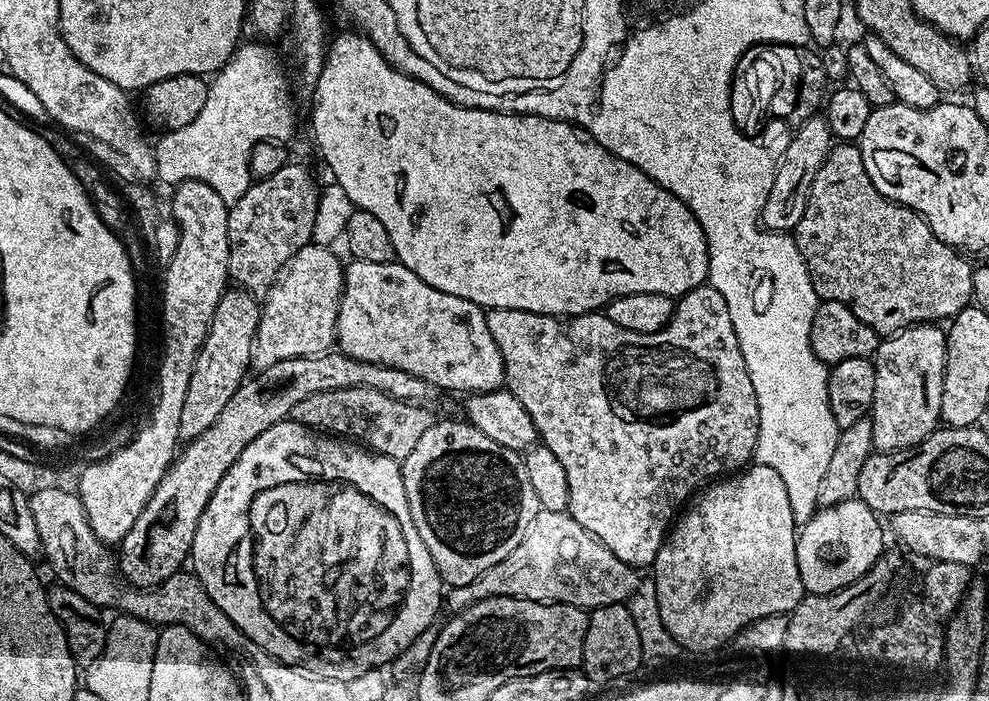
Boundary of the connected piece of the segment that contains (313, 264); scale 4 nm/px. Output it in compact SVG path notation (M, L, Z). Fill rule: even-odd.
M309 242L286 262L280 276L272 283L266 293L260 310L260 321L252 347L253 369L259 370L266 366L274 366L274 362L282 362L286 358L302 358L303 356L320 356L329 351L336 343L336 319L340 309L340 295L344 293L345 265L335 256L333 249L326 245Z

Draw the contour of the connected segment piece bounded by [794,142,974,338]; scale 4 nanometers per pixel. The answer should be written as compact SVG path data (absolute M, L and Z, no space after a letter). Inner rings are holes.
M840 142L829 150L826 162L822 162L822 170L818 170L818 178L814 178L814 186L810 190L806 214L802 214L798 226L794 229L794 237L798 250L808 267L808 273L812 279L812 285L817 297L820 300L842 302L842 306L854 310L854 318L862 318L862 322L866 322L866 326L870 326L882 338L893 336L894 333L901 332L904 328L913 328L915 324L951 321L952 317L958 315L961 310L973 303L973 261L968 261L971 259L967 255L961 254L957 249L951 248L946 242L942 242L942 238L938 238L934 234L934 230L930 230L927 222L913 208L907 208L905 204L899 204L882 195L874 186L874 182L870 182L870 174L866 174L866 166L862 166L862 154L855 143Z

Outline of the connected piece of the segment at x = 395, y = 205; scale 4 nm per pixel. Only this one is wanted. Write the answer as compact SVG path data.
M352 31L344 32L341 36L334 37L333 40L331 37L324 54L324 59L320 65L320 70L315 73L316 89L312 92L312 136L316 139L316 148L320 151L321 158L328 163L328 168L332 171L331 179L346 192L352 205L355 205L359 211L374 214L374 218L378 218L378 222L382 222L382 226L386 226L386 231L390 233L390 242L394 242L396 260L399 263L405 264L414 274L418 274L418 278L422 278L422 282L426 282L438 290L442 290L446 294L454 294L458 298L466 298L470 302L479 304L485 310L490 308L513 308L514 310L537 312L543 316L567 318L569 316L585 316L587 312L603 309L611 300L618 298L622 294L649 292L650 294L666 294L673 298L679 298L684 293L701 287L707 281L708 243L702 234L702 226L698 226L698 218L694 218L692 211L674 193L662 186L658 186L658 182L654 182L646 174L642 174L642 170L638 166L634 166L630 162L626 162L622 158L610 154L610 150L602 147L591 134L569 121L547 120L541 116L520 116L516 112L487 112L485 108L466 108L463 104L456 104L442 94L430 90L430 86L418 82L413 76L407 76L404 72L400 72L384 57L384 53L378 51L367 36L361 34L359 31Z

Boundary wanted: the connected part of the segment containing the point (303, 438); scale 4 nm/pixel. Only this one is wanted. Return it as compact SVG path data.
M290 418L270 426L270 430L258 434L258 438L238 454L234 466L226 470L200 516L190 553L190 564L196 567L196 579L239 632L244 633L251 643L253 640L257 649L269 652L277 660L306 666L314 670L314 674L326 674L326 678L347 681L358 678L358 674L366 674L366 670L391 665L395 656L402 655L431 626L436 611L442 608L442 581L434 566L434 558L430 558L430 550L426 550L426 542L422 542L418 535L414 518L410 518L410 502L406 502L406 486L402 482L400 466L401 461L379 455L359 443L321 434Z

